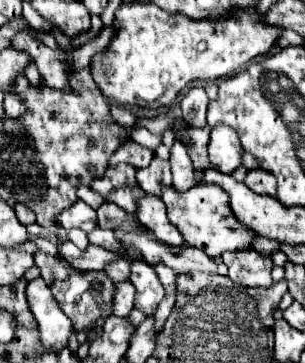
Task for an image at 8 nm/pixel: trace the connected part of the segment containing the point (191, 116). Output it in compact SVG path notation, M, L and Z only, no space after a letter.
M192 87L180 101L182 117L190 127L204 127L206 125L206 107L208 97L202 87Z

